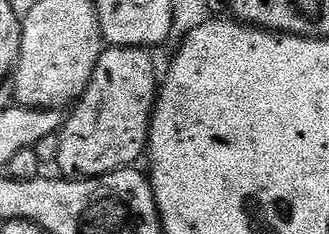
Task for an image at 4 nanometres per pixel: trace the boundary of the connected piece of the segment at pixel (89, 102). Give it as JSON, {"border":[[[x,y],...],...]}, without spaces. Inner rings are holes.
{"border":[[[109,46],[102,49],[99,60],[95,64],[95,72],[91,72],[91,80],[87,84],[87,88],[81,93],[75,105],[72,107],[71,113],[66,117],[64,124],[61,125],[58,140],[58,152],[55,159],[55,166],[58,166],[60,173],[66,178],[102,178],[105,174],[110,174],[116,170],[133,168],[138,165],[137,161],[142,161],[143,155],[146,153],[149,144],[149,119],[153,116],[153,104],[155,95],[159,90],[159,70],[157,74],[157,66],[153,63],[153,58],[148,49],[140,46]]]}

